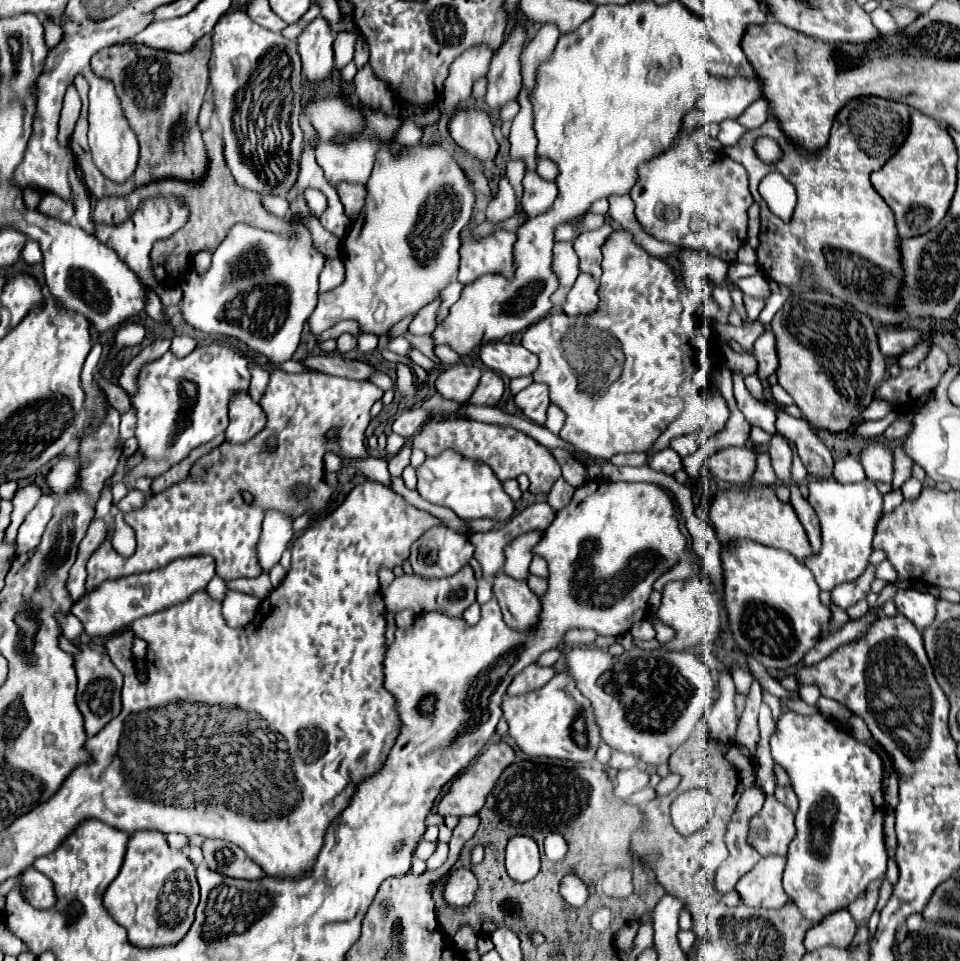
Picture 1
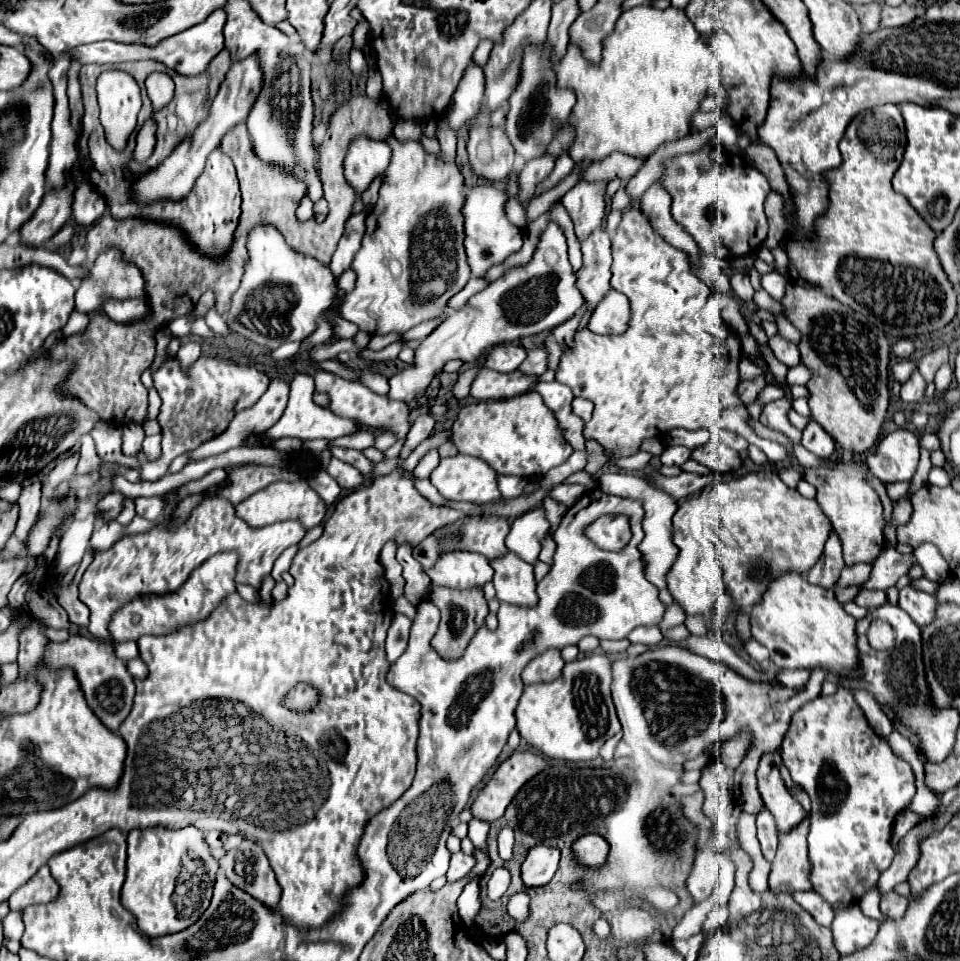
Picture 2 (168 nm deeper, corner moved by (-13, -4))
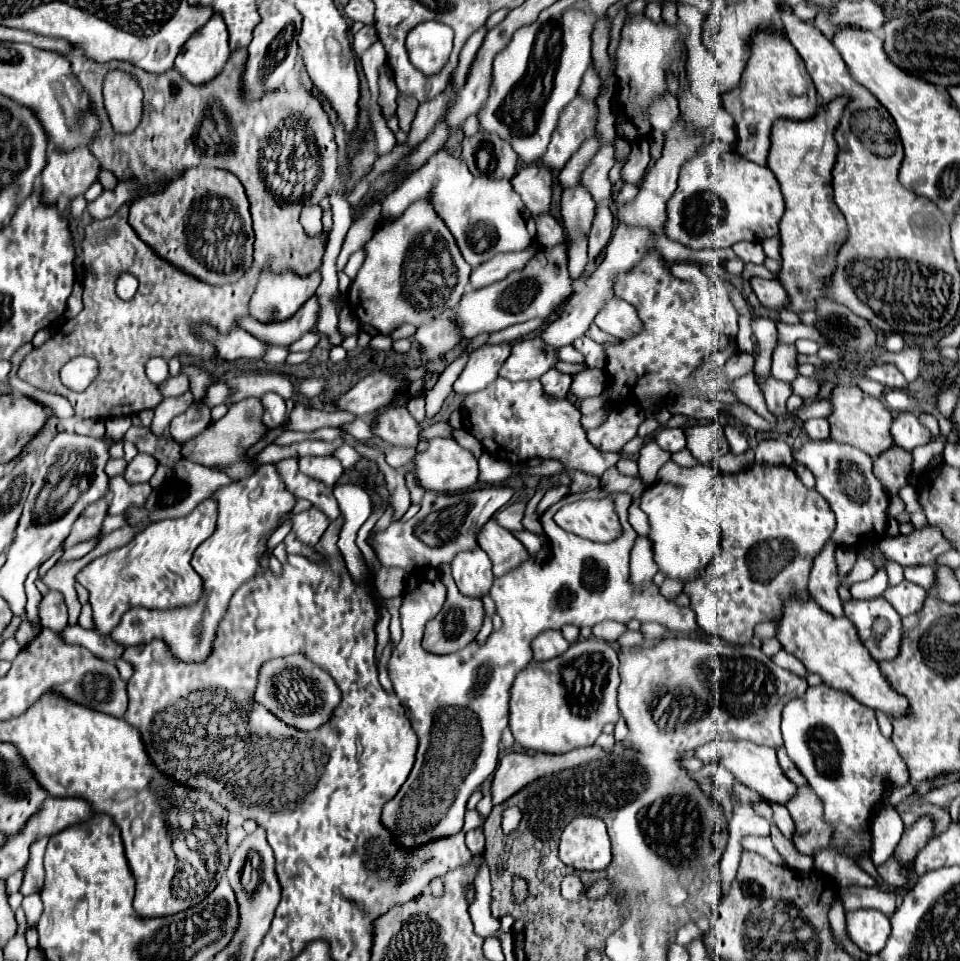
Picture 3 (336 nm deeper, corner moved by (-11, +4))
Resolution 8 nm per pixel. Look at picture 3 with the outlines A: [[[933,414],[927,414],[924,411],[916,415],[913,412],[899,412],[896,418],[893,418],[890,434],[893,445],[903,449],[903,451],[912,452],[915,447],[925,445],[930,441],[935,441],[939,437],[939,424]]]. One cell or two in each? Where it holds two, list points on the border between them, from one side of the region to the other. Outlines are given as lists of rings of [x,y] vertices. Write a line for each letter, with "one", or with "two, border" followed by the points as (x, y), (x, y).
A: two, border (917, 415), (917, 420), (928, 432), (930, 440)

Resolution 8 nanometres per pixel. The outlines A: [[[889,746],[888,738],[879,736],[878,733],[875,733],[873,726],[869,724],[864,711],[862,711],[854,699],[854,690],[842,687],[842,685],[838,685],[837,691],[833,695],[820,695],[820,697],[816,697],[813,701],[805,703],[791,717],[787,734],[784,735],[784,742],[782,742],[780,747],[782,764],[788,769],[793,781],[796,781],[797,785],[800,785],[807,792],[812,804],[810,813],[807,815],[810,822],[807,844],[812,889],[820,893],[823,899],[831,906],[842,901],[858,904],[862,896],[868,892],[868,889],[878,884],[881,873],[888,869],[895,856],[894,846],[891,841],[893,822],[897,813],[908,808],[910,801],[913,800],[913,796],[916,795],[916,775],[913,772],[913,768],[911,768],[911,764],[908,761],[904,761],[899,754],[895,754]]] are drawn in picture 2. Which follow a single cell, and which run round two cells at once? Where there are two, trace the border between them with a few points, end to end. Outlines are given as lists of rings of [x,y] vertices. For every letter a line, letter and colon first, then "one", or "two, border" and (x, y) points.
A: one

